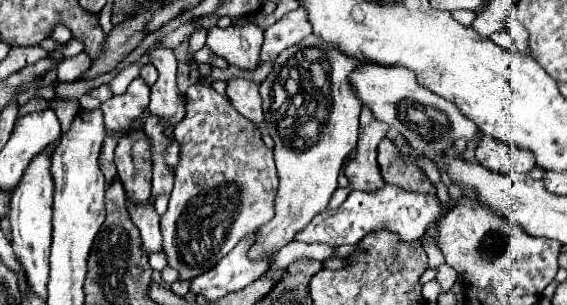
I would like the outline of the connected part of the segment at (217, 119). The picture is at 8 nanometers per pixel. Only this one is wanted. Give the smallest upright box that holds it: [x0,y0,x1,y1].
[159,84,279,282]

